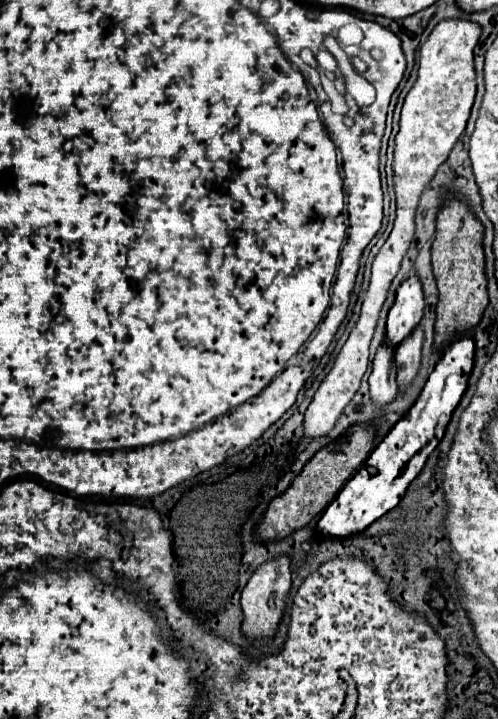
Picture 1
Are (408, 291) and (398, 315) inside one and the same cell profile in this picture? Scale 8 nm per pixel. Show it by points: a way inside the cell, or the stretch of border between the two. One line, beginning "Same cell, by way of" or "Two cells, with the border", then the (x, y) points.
Same cell, by way of (402, 317)

